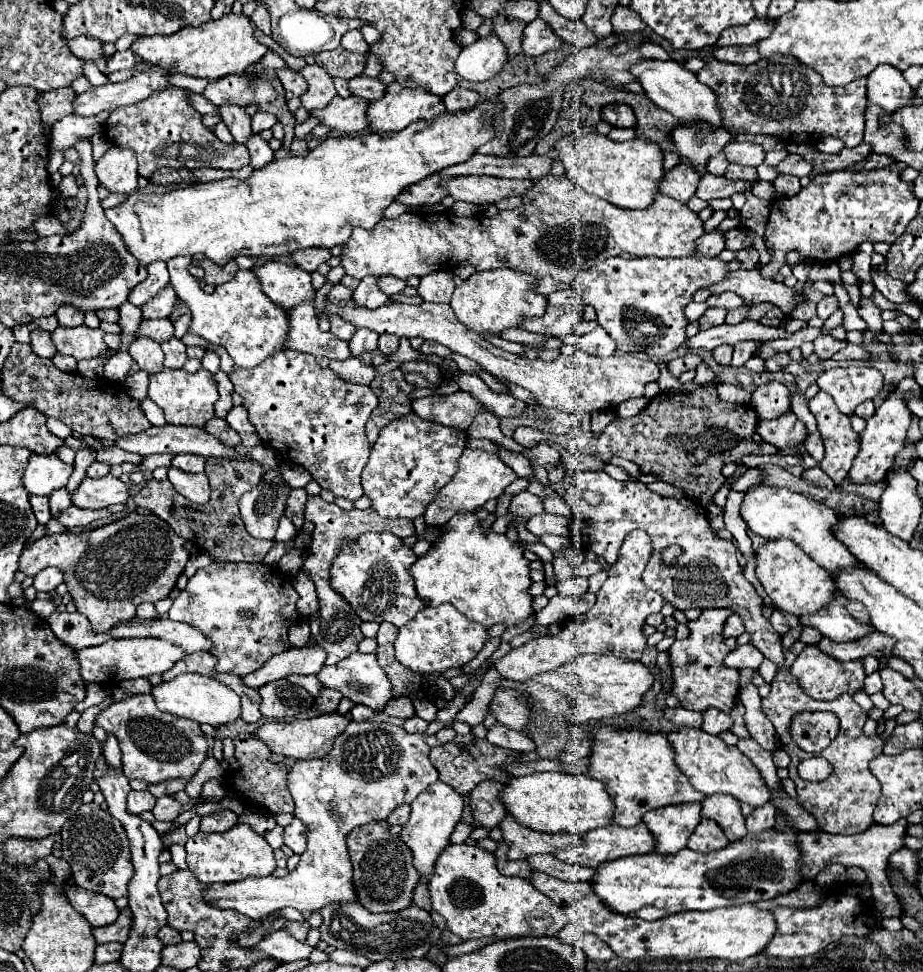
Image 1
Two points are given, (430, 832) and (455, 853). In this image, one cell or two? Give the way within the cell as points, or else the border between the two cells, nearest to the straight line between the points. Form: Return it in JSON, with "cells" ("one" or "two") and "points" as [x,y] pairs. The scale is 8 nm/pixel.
{"cells":"two","points":[[427,880],[429,880],[432,877],[434,864],[436,863],[438,856],[440,856],[441,851],[444,850],[446,846],[449,846],[451,844]]}

